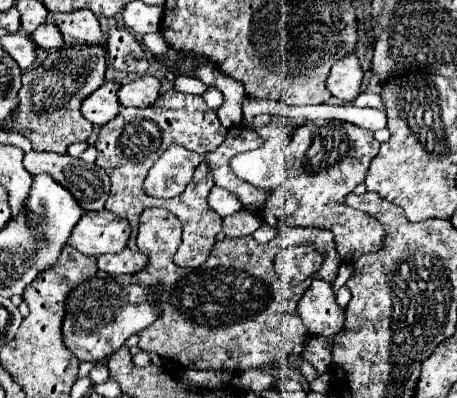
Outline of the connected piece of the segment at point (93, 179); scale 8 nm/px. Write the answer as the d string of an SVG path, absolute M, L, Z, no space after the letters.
M30 151L23 158L23 166L31 175L37 173L47 173L51 175L57 183L61 183L65 189L73 191L73 197L79 201L79 205L85 211L99 211L105 207L105 201L109 197L109 175L105 169L97 167L95 163L85 163L77 157L71 155L59 155L59 153L39 153L39 151Z

